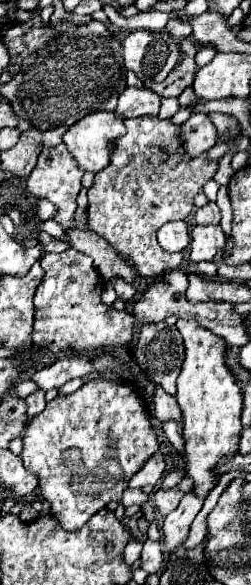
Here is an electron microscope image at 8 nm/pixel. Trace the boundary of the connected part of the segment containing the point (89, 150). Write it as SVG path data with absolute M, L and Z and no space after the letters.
M93 112L85 118L81 118L79 122L75 122L73 126L69 126L69 130L63 134L63 142L67 144L69 152L73 154L73 158L77 160L77 164L83 170L89 172L99 172L109 164L109 142L123 136L125 134L125 126L123 126L123 118L117 118L115 112Z

